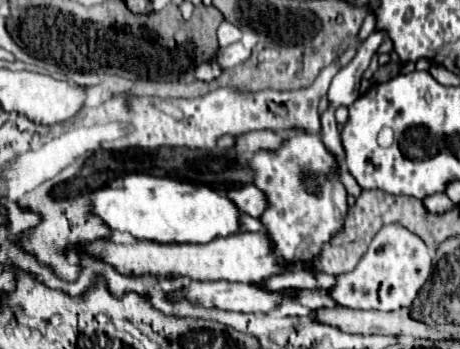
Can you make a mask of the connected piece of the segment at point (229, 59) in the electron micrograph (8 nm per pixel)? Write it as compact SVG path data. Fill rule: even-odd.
M233 43L229 47L219 49L217 53L217 63L221 65L221 69L231 69L235 65L241 65L243 61L247 61L251 57L251 51L243 47L243 43Z

